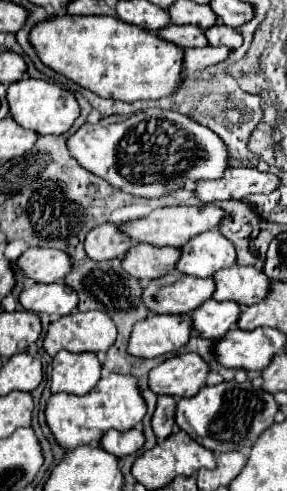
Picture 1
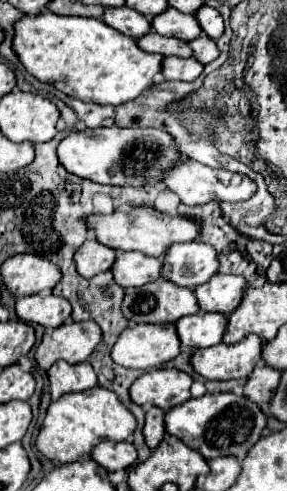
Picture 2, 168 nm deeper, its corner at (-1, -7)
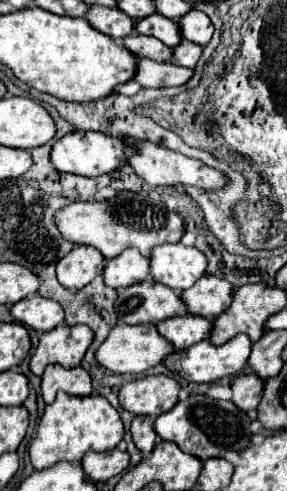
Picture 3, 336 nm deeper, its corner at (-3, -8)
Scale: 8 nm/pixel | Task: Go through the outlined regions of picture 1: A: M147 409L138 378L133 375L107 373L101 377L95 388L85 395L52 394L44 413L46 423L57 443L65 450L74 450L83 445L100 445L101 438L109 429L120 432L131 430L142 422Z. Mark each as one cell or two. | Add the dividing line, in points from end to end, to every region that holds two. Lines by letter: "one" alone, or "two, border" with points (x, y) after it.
A: one

